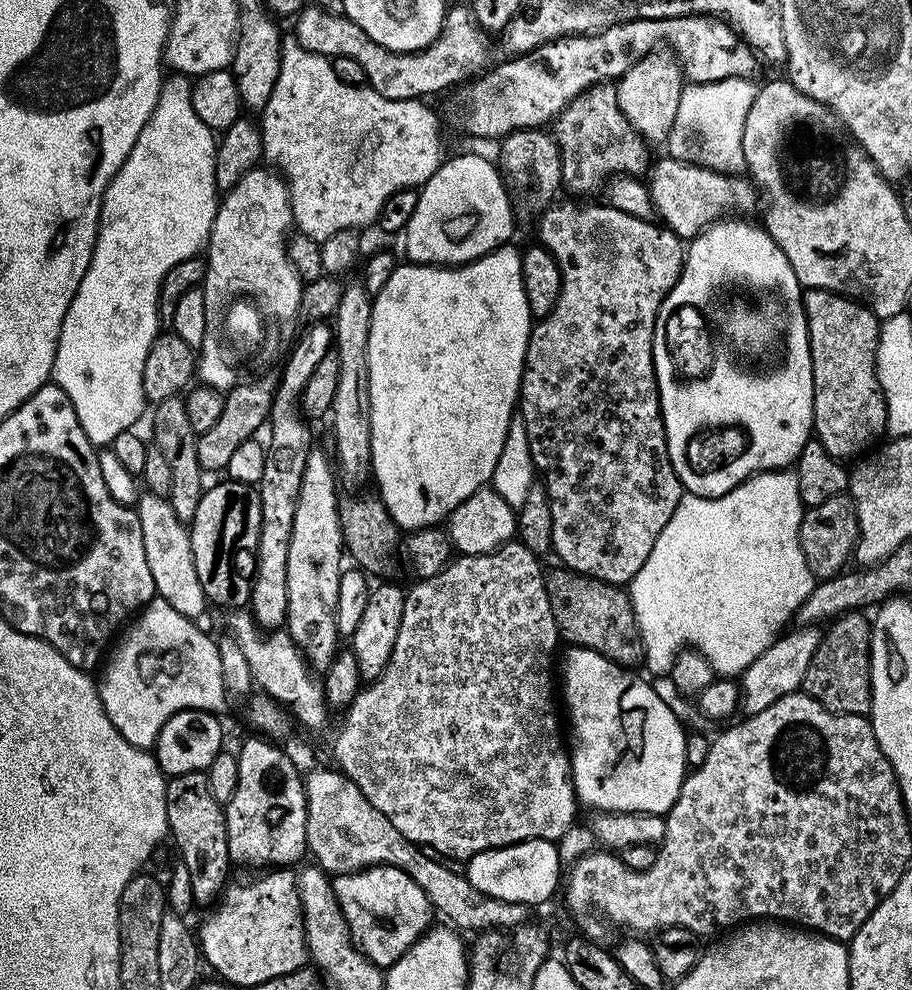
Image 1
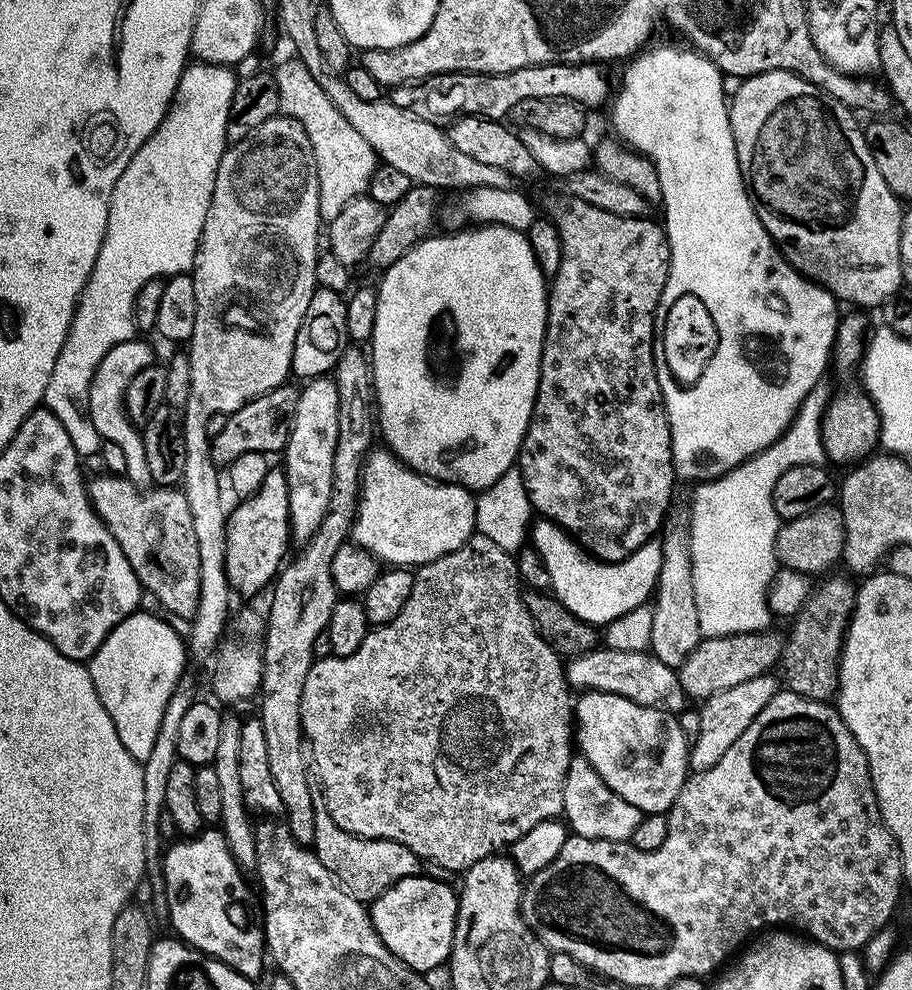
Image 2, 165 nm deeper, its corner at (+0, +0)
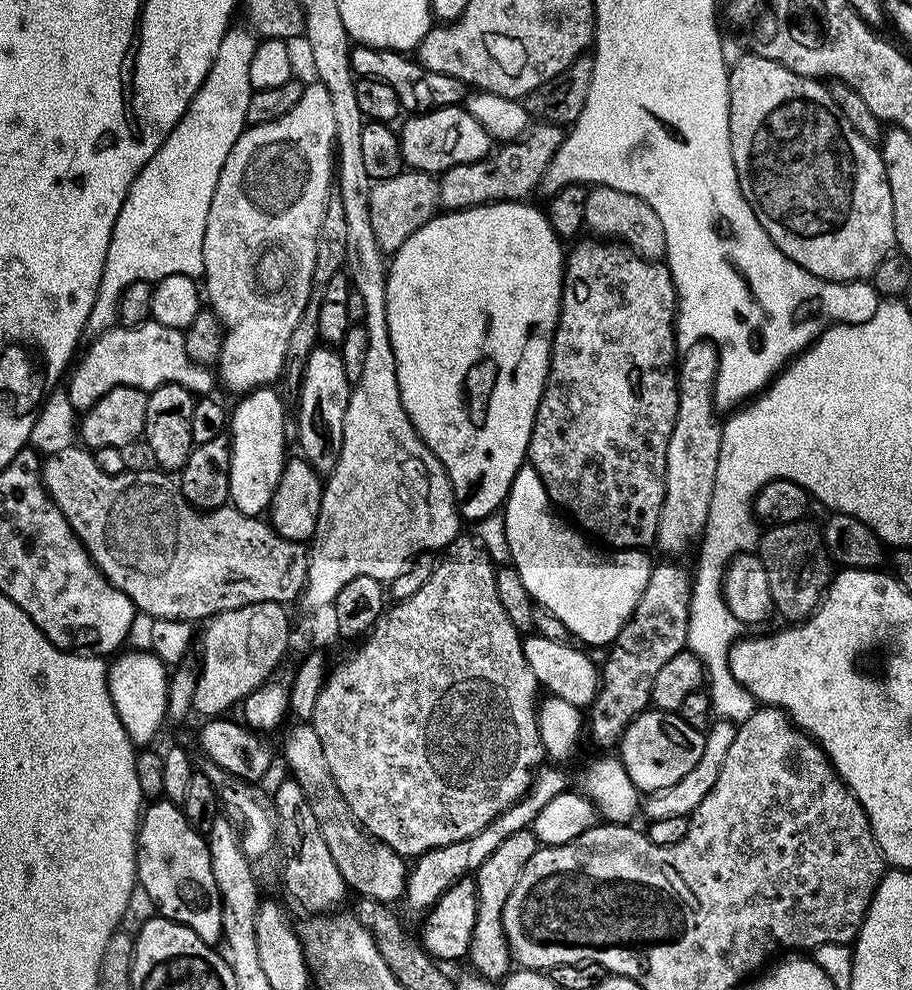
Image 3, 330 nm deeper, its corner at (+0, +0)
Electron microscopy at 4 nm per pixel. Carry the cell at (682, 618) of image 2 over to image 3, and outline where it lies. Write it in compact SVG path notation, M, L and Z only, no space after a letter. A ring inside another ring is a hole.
M698 340L678 360L676 388L680 392L678 414L670 442L666 446L666 474L664 475L664 501L658 514L656 531L657 549L669 552L669 557L680 558L688 547L695 545L704 535L710 514L710 498L714 494L714 474L718 474L721 421L716 421L718 409L714 403L716 376L720 372L720 359L716 345L710 340Z

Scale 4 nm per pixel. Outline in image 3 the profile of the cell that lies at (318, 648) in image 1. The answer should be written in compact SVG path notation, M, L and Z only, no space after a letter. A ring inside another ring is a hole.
M332 346L315 347L306 362L301 384L298 448L310 466L321 474L332 472L338 462L338 454L342 454L342 426L346 422L346 406L350 402L352 389L339 351Z

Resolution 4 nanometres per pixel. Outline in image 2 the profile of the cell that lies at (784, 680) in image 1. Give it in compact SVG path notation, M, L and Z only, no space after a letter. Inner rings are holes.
M765 674L751 678L748 682L714 694L699 705L702 722L688 749L688 767L692 772L701 772L714 766L714 762L718 762L718 758L722 758L722 754L726 754L726 750L730 750L730 746L734 746L734 742L742 738L742 730L746 730L746 726L750 726L750 722L758 718L762 706L766 706L766 702L774 698L778 690L774 677L775 675Z

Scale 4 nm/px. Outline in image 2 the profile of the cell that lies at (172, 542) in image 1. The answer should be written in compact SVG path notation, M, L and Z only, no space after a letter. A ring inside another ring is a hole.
M133 338L114 346L102 362L98 362L98 370L94 370L94 378L90 384L90 402L88 413L90 420L94 422L94 430L98 430L101 441L114 442L122 450L126 457L126 470L124 476L138 488L147 489L152 484L150 478L150 465L146 463L146 446L141 429L133 424L128 417L128 411L124 405L126 390L130 382L134 382L134 374L142 374L154 363L152 348L144 338Z

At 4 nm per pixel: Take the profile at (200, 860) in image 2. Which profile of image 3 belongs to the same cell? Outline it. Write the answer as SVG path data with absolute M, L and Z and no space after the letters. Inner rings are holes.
M153 799L143 809L140 817L140 826L136 830L136 878L139 887L144 888L146 895L152 899L155 911L163 916L165 920L173 920L184 924L202 942L213 946L221 943L224 931L222 930L222 906L218 882L214 882L214 866L210 866L210 850L208 841L203 835L200 836L195 827L188 823L183 811L177 805L166 799Z

